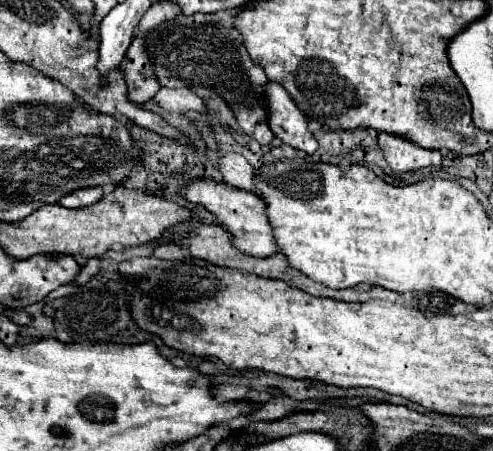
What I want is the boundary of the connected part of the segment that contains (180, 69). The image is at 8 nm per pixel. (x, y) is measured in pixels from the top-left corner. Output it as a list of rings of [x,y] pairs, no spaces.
[[[158,24],[144,38],[154,76],[162,86],[204,86],[212,88],[226,100],[240,128],[260,144],[270,144],[274,134],[268,126],[268,78],[252,62],[244,48],[242,34],[234,24]]]

